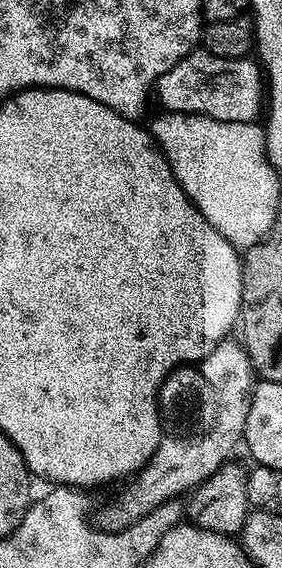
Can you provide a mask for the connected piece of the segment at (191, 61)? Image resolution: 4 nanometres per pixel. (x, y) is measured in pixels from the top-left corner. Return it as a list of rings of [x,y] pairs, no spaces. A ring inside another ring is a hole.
[[[195,49],[158,78],[156,103],[157,99],[166,113],[175,111],[207,115],[216,121],[253,123],[264,111],[264,72],[253,58],[216,57],[204,49]]]

